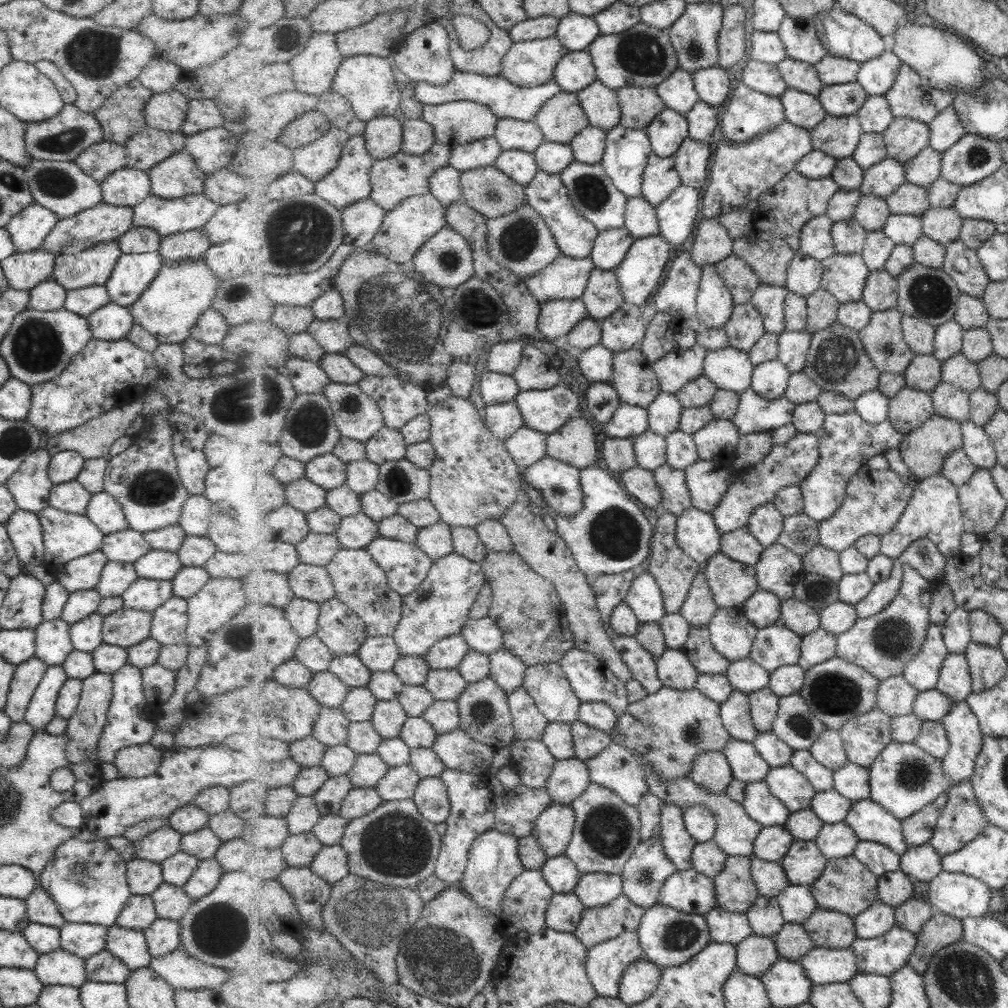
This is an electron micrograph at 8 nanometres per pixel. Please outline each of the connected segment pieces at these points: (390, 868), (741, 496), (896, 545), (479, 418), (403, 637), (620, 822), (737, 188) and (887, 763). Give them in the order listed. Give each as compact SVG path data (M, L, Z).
M412 799L385 801L375 811L354 818L347 825L341 846L348 852L350 874L393 887L418 888L423 880L434 875L442 848L442 836L435 830L437 823L427 820Z
M800 432L789 443L776 444L758 464L739 472L739 485L732 484L719 506L711 514L722 535L745 527L752 512L767 503L773 503L782 488L800 485L818 466L821 459L821 440L818 433Z
M933 475L915 484L914 495L903 512L896 528L881 536L881 554L892 559L899 558L911 544L919 539L929 539L938 544L939 550L948 558L962 553L962 537L966 535L962 500L958 486L945 475Z
M451 394L445 401L431 406L427 414L432 422L429 442L434 445L436 456L428 469L432 476L430 498L435 508L438 508L442 521L450 526L477 528L486 520L501 518L517 500L523 483L523 469L506 449L506 441L495 436L495 433L487 428L484 413L475 408L467 397Z
M457 552L434 559L434 566L421 586L403 597L403 618L394 639L404 656L424 657L431 647L448 636L461 634L479 593L487 583L482 563Z
M592 782L590 788L570 805L576 814L572 841L565 855L578 866L579 872L622 875L635 848L642 843L642 819L633 807L611 789Z
M787 120L747 142L734 142L724 138L715 151L711 166L712 184L707 185L702 198L702 215L705 219L715 219L747 206L751 200L758 200L764 192L785 179L791 171L795 171L799 162L813 151L811 130Z
M892 741L869 770L871 799L901 820L930 807L942 795L948 795L952 788L951 780L943 772L942 760L929 756L915 743L901 744Z

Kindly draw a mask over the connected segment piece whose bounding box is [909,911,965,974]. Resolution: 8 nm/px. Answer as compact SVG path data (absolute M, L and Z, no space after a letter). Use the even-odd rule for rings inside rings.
M936 911L918 937L917 950L909 963L917 972L925 974L938 950L964 940L964 924L962 919Z

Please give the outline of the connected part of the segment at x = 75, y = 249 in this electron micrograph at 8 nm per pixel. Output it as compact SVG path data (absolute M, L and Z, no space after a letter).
M100 202L91 208L58 220L50 233L43 239L41 250L55 255L75 255L98 243L115 241L132 227L132 207L115 206Z

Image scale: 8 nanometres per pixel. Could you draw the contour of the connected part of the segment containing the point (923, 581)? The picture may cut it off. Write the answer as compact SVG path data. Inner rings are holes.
M906 566L901 590L893 602L875 616L858 617L853 628L838 635L838 656L866 668L880 681L903 675L909 661L921 650L933 623L930 606L936 587L918 570Z

